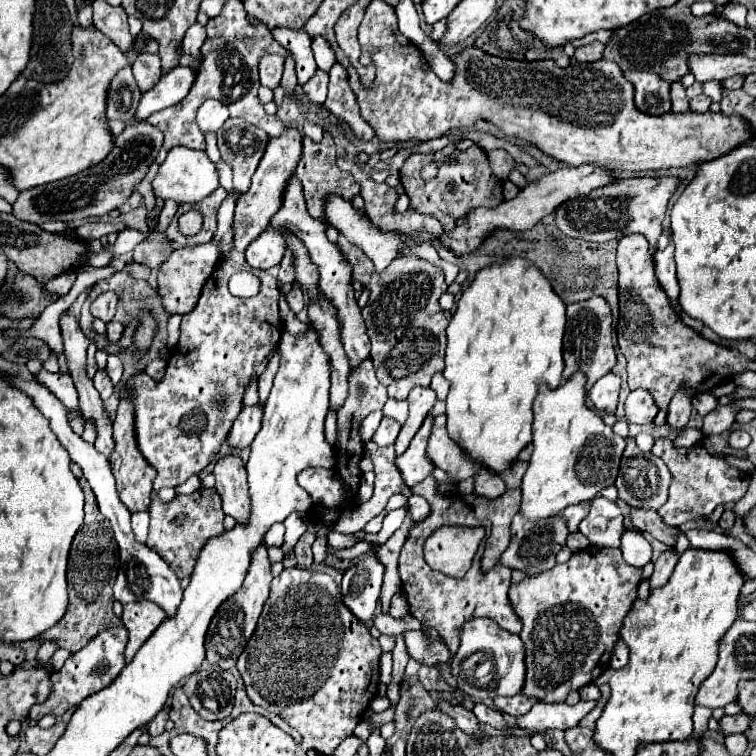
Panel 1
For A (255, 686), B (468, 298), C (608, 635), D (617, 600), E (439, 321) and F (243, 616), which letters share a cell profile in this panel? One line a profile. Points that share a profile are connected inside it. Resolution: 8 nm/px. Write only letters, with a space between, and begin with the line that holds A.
A
B
C D
E
F

